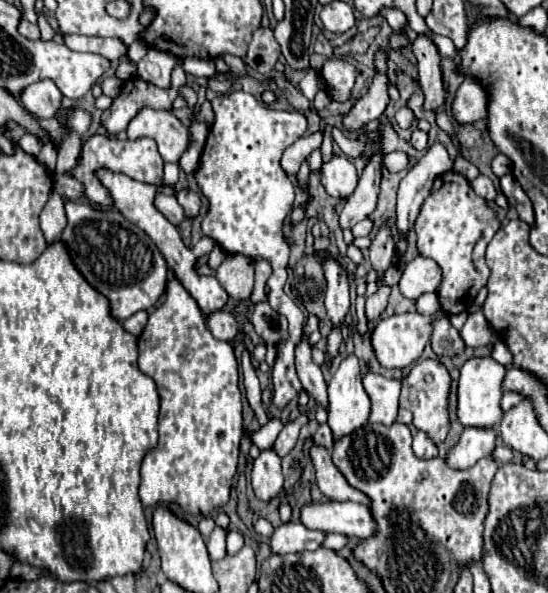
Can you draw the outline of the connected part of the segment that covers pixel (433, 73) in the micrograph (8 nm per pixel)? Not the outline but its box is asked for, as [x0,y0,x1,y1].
[411,33,449,111]

